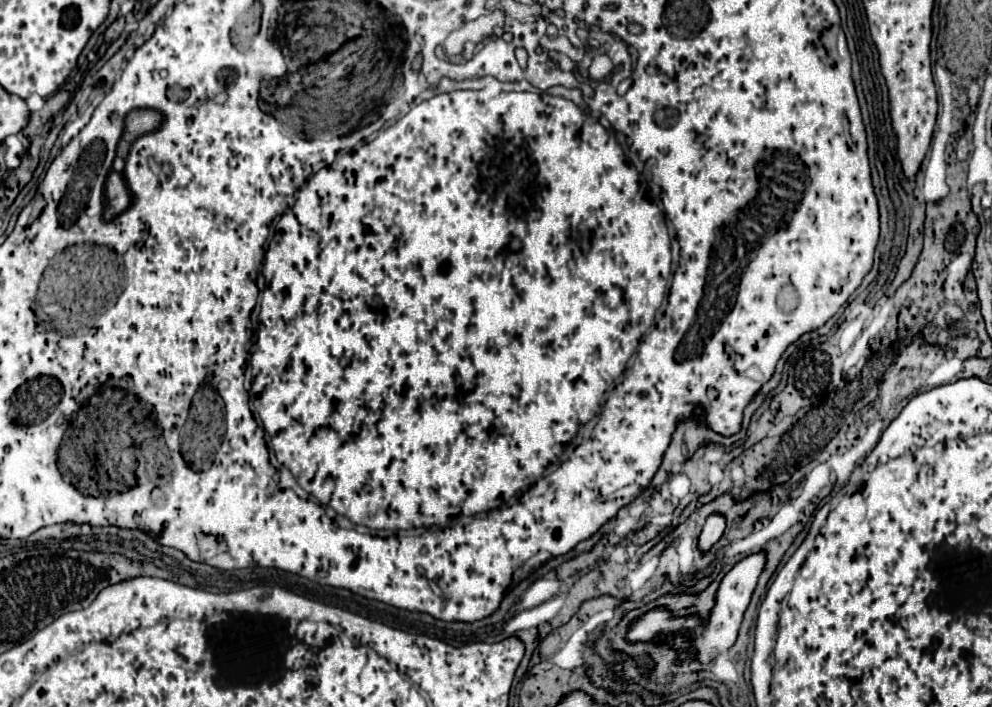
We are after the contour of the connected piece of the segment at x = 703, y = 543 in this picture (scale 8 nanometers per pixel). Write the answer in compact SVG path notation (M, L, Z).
M711 513L699 535L699 549L709 551L713 547L713 543L719 541L723 531L725 531L725 517L721 513Z

